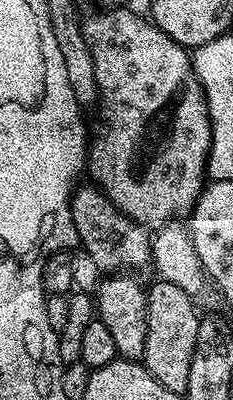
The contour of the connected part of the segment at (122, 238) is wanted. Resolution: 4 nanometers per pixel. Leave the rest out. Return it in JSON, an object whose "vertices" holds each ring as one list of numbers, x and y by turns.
{"vertices":[[87,185,77,186,72,192,72,220,76,226,76,232,80,238,79,246,94,259,94,262,102,273,140,273,152,261,152,240,149,232,141,227,139,223,132,222,119,211,99,187]]}

